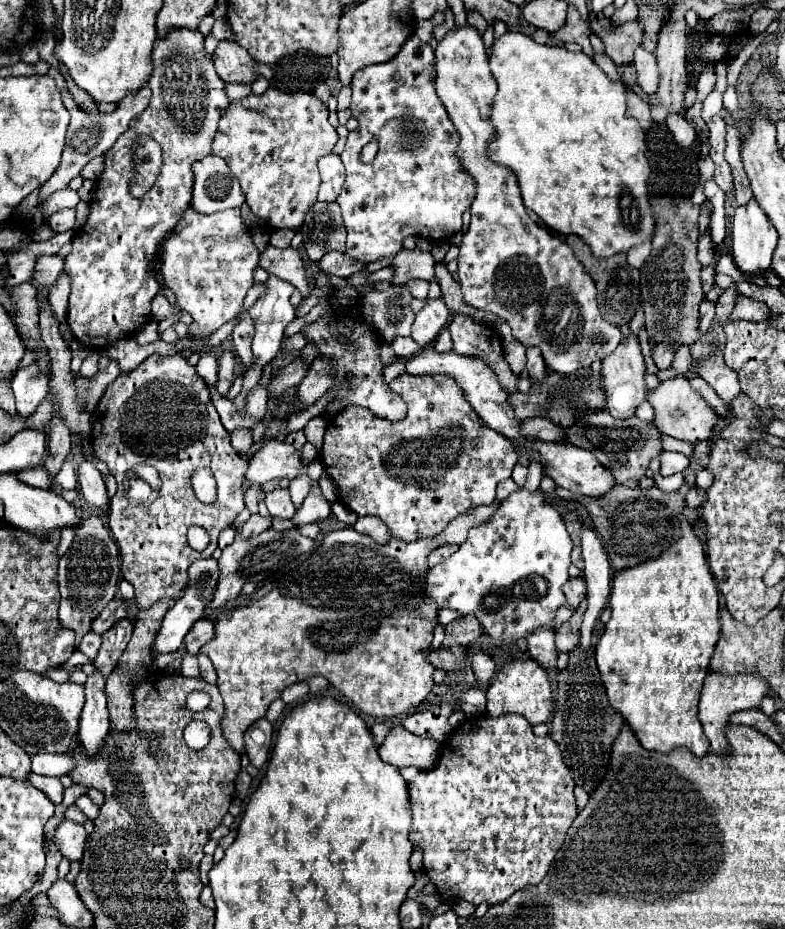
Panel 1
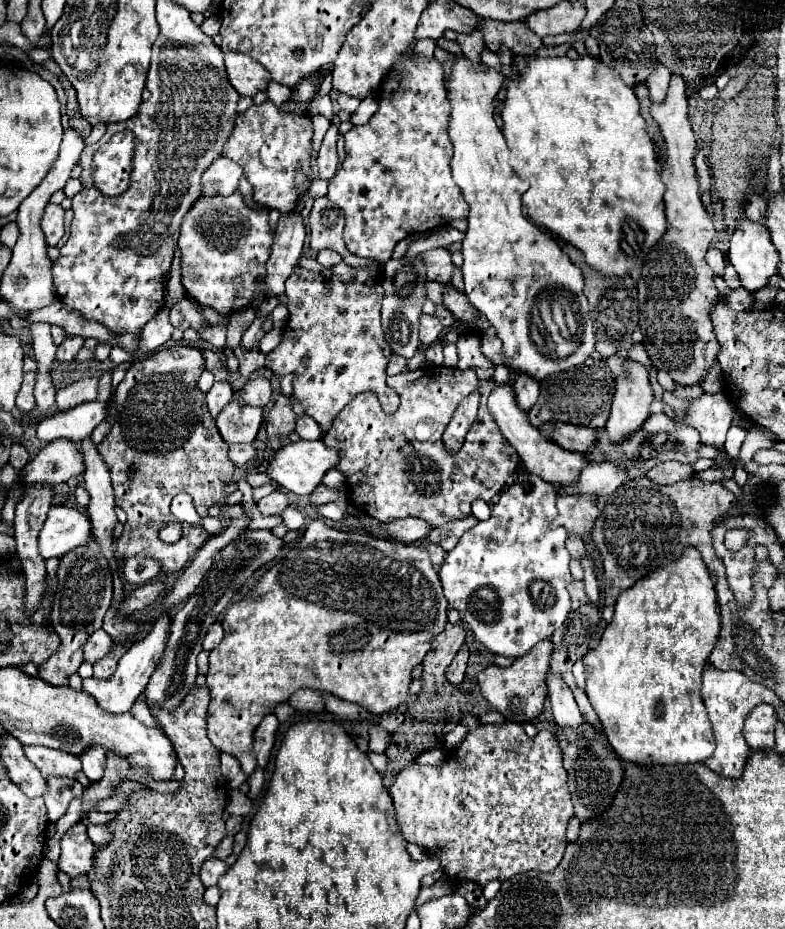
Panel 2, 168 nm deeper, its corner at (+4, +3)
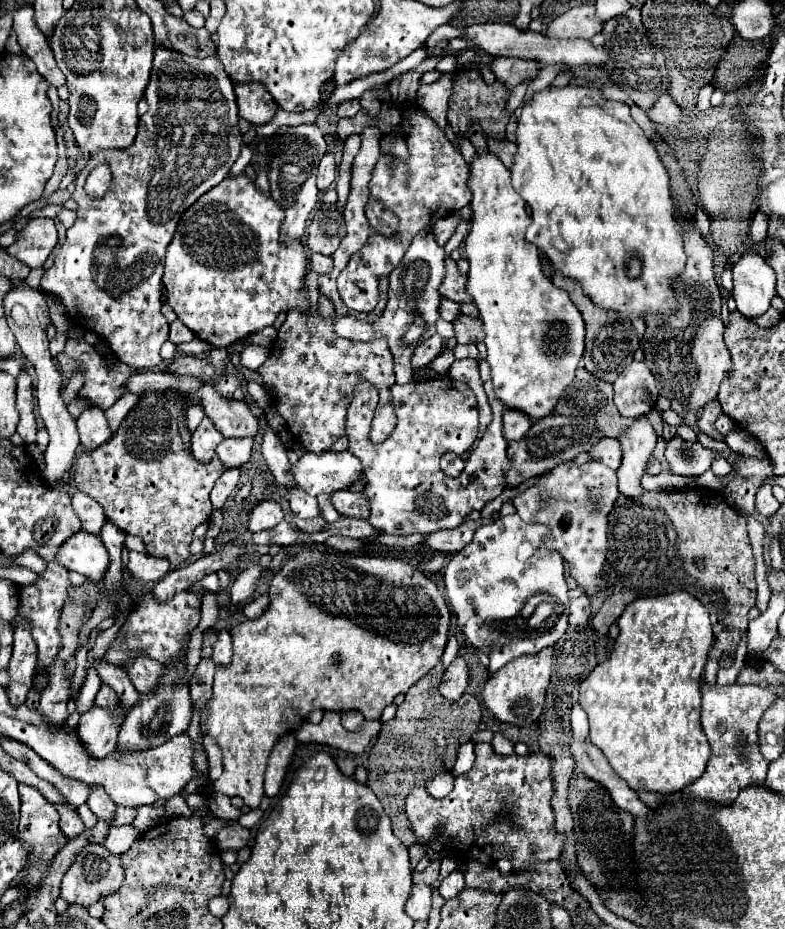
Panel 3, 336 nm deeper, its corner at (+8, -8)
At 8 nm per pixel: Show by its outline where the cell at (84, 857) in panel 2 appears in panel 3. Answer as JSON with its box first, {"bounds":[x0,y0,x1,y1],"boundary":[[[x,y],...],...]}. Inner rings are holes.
{"bounds":[60,843,124,907],"boundary":[[[90,843],[84,847],[84,851],[78,853],[78,859],[74,865],[66,871],[60,887],[60,897],[68,901],[70,905],[80,905],[80,907],[90,907],[92,903],[100,901],[106,895],[112,895],[122,887],[124,881],[124,867],[120,863],[118,855],[112,855],[106,847]]]}

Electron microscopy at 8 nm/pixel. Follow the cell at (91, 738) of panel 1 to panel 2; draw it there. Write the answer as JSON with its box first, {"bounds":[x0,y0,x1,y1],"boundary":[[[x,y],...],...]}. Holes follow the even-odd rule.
{"bounds":[80,744,106,782],"boundary":[[[94,744],[94,746],[88,746],[80,756],[80,762],[82,762],[82,772],[88,776],[90,782],[98,782],[102,778],[102,772],[104,772],[104,766],[106,766],[106,752],[100,744]]]}

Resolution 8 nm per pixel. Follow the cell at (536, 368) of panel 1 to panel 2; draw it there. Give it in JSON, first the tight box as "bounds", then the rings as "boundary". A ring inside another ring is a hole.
{"bounds":[512,374,538,412],"boundary":[[[518,374],[512,388],[514,388],[514,394],[518,396],[520,408],[528,412],[536,404],[536,398],[538,398],[538,380],[528,374]]]}

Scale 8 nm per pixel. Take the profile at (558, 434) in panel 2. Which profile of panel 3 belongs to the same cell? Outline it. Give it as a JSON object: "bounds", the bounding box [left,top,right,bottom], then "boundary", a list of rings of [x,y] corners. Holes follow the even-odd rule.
{"bounds":[592,439,622,469],"boundary":[[[600,439],[592,449],[592,459],[600,461],[604,465],[608,465],[610,469],[618,469],[622,463],[622,449],[620,449],[620,441],[618,439]]]}

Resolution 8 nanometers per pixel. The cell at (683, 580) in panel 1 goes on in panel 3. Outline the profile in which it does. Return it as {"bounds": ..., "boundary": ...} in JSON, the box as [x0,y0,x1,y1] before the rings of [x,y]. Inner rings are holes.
{"bounds":[580,591,712,795],"boundary":[[[674,591],[670,595],[662,595],[662,597],[646,597],[646,599],[636,599],[634,603],[630,603],[626,607],[626,611],[622,613],[622,617],[618,619],[620,625],[620,637],[616,639],[614,651],[608,657],[608,661],[598,663],[594,667],[594,671],[580,683],[580,705],[588,715],[590,721],[590,743],[596,745],[608,759],[610,767],[622,777],[626,779],[626,783],[634,789],[634,791],[652,791],[652,793],[662,793],[662,795],[670,795],[676,793],[680,789],[684,789],[686,785],[694,783],[706,769],[706,763],[710,759],[710,745],[706,741],[706,735],[700,727],[700,687],[702,687],[702,673],[704,673],[704,665],[708,661],[708,651],[712,647],[712,627],[710,627],[710,617],[706,607],[692,597],[686,591]]]}

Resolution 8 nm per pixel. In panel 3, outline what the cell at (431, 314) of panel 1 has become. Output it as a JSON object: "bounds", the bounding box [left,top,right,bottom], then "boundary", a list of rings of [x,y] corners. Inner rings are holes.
{"bounds":[410,335,444,369],"boundary":[[[434,335],[434,337],[426,339],[424,343],[420,343],[420,345],[416,347],[416,351],[414,351],[412,359],[410,359],[412,367],[414,367],[414,369],[422,369],[422,367],[430,365],[432,359],[442,353],[442,347],[444,347],[444,339],[442,339],[440,335]]]}

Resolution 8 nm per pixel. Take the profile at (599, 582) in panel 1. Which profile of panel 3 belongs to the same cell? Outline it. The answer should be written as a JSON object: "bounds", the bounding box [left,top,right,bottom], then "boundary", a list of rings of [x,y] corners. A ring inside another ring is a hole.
{"bounds":[570,703,589,740],"boundary":[[[579,703],[572,707],[570,722],[573,734],[577,739],[585,740],[589,736],[588,718]]]}

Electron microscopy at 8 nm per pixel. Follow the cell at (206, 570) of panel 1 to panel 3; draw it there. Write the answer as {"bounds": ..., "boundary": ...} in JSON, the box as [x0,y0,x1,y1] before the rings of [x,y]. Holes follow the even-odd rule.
{"bounds":[76,705,126,759],"boundary":[[[118,705],[114,713],[102,711],[102,707],[92,707],[88,713],[80,715],[76,725],[78,741],[82,743],[84,751],[94,759],[104,759],[108,753],[114,751],[114,739],[118,737],[118,727],[126,717],[126,709]]]}

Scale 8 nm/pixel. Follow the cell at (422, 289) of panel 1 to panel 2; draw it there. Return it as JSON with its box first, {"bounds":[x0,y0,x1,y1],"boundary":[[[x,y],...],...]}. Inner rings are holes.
{"bounds":[424,282,442,304],"boundary":[[[426,282],[424,288],[426,288],[426,298],[428,300],[432,300],[434,304],[442,304],[442,284]]]}

